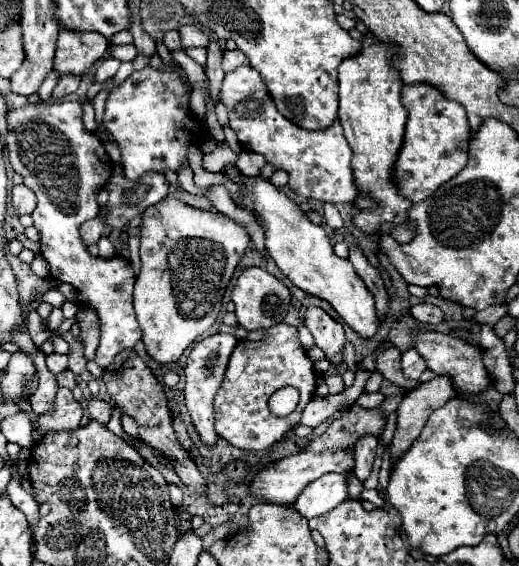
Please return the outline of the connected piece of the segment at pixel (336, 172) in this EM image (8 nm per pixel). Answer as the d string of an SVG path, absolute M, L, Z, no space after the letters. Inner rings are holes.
M238 67L226 73L218 101L226 105L230 127L238 135L238 141L244 149L260 153L266 157L266 163L274 169L282 169L290 175L288 187L306 199L330 201L330 203L352 203L356 197L356 185L350 169L352 149L344 139L342 127L334 123L326 131L306 131L284 119L264 81L250 67Z

